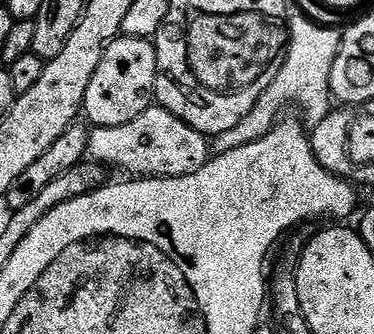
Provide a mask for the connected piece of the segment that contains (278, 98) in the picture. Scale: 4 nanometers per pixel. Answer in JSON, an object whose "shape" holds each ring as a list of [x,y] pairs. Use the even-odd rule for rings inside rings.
{"shape":[[[299,18],[290,23],[289,41],[287,52],[269,88],[261,92],[261,100],[249,108],[248,114],[237,124],[237,128],[229,128],[229,132],[221,132],[210,139],[209,145],[212,155],[233,152],[233,148],[241,148],[245,144],[253,144],[264,138],[280,121],[282,112],[286,106],[296,102],[305,113],[311,114],[312,123],[325,120],[325,116],[333,109],[331,96],[331,73],[333,72],[333,60],[339,55],[339,40],[341,34],[337,29],[326,30],[307,18]]]}

